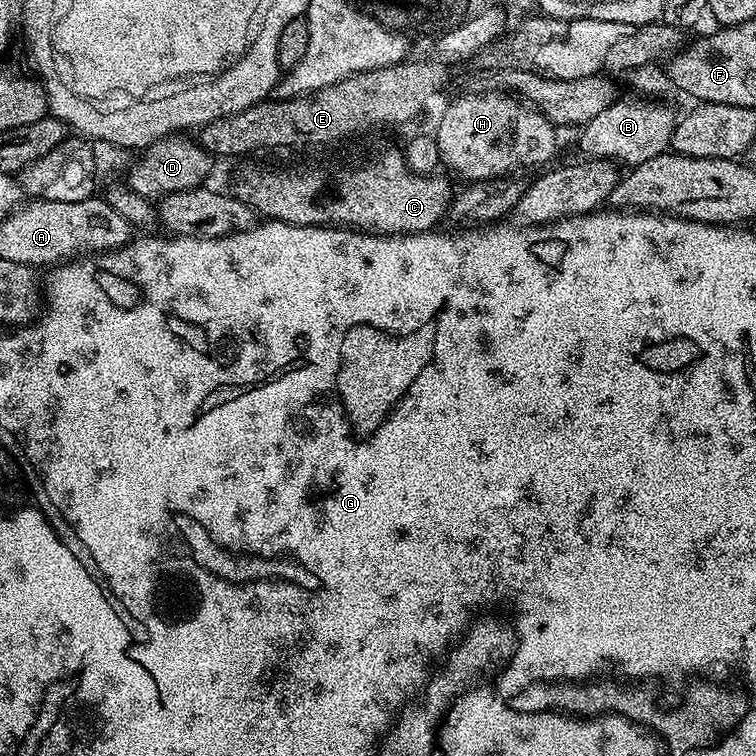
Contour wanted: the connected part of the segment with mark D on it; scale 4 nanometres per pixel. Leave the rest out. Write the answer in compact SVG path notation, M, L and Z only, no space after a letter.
M191 135L167 136L139 153L138 159L126 173L126 183L134 194L142 194L142 198L159 202L175 192L198 188L209 183L208 175L212 172L214 158L193 137L191 140L188 136Z

